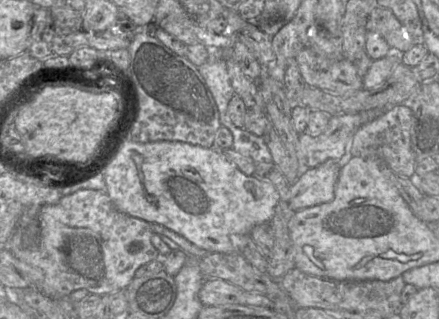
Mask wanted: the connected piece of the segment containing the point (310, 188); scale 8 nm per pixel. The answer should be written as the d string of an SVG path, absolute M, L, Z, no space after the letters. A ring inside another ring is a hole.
M327 160L318 166L302 169L297 179L289 184L288 203L293 212L330 202L334 198L340 163Z

